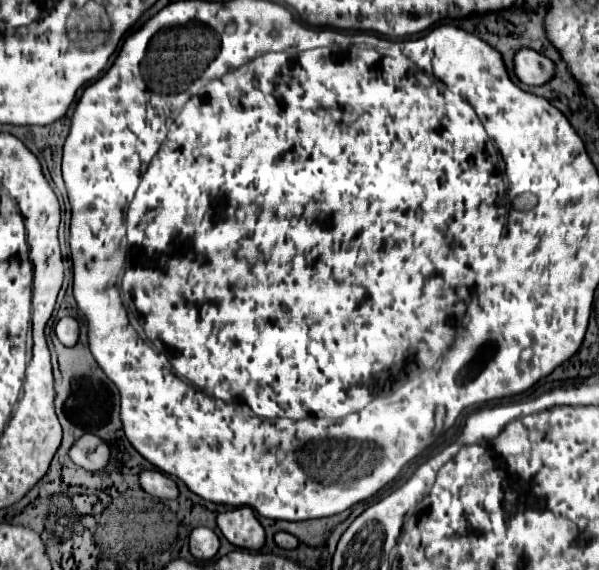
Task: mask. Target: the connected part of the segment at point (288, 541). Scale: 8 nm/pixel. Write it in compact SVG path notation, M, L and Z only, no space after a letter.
M278 532L276 536L274 536L274 540L276 540L276 544L280 546L280 548L286 548L286 550L292 550L292 548L298 548L298 538L296 536L292 536L292 534L288 534L288 532Z

